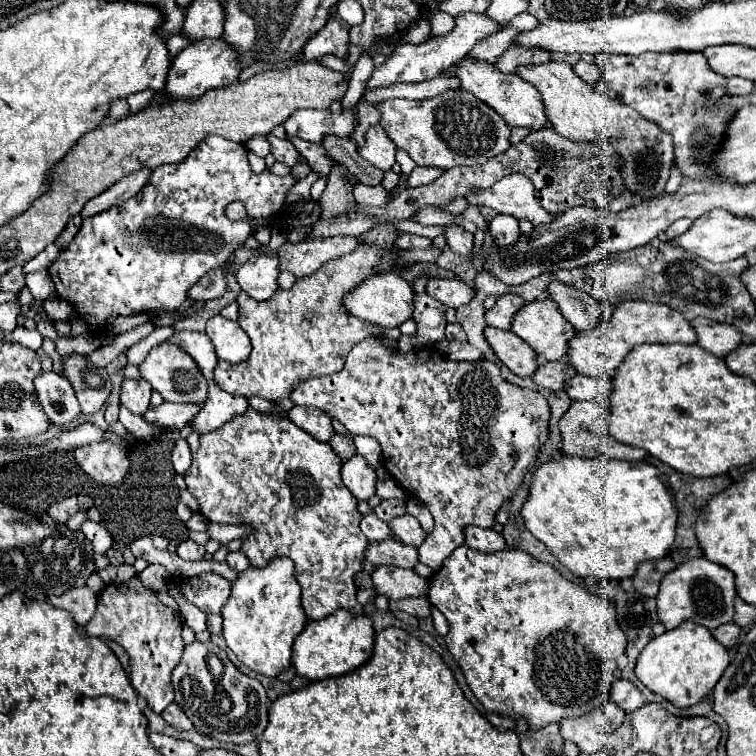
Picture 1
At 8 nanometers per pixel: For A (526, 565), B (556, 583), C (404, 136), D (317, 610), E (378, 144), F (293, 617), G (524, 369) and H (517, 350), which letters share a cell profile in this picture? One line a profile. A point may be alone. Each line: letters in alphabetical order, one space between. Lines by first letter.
A B
C
D
E
F
G H

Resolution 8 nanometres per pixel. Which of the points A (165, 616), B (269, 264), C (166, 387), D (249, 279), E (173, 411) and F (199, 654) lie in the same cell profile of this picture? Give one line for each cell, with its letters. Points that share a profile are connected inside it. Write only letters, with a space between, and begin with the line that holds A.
A
B D
C
E
F

